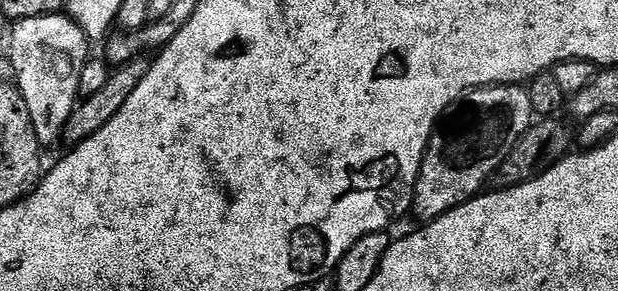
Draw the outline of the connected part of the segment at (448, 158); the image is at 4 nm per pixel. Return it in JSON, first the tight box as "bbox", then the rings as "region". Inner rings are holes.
{"bbox":[413,83,532,221],"region":[[[500,83],[497,87],[478,87],[475,91],[467,92],[452,107],[448,107],[447,114],[441,120],[441,126],[427,143],[419,179],[415,183],[413,215],[423,219],[419,221],[439,219],[445,213],[474,199],[488,186],[487,178],[490,175],[492,178],[498,172],[505,157],[514,149],[517,140],[530,129],[532,122],[531,98],[526,86]]]}

